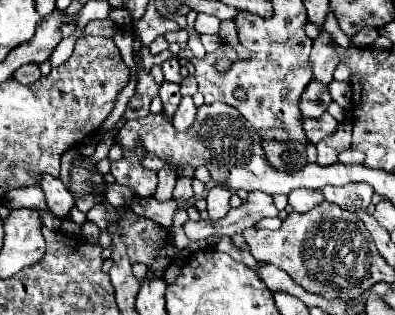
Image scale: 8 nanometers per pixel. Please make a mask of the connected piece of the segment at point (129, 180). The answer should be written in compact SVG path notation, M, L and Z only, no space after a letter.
M144 148L124 150L124 158L118 162L112 162L112 174L116 178L116 184L130 186L140 198L154 196L154 190L158 184L156 172L140 166L144 154L146 154Z

